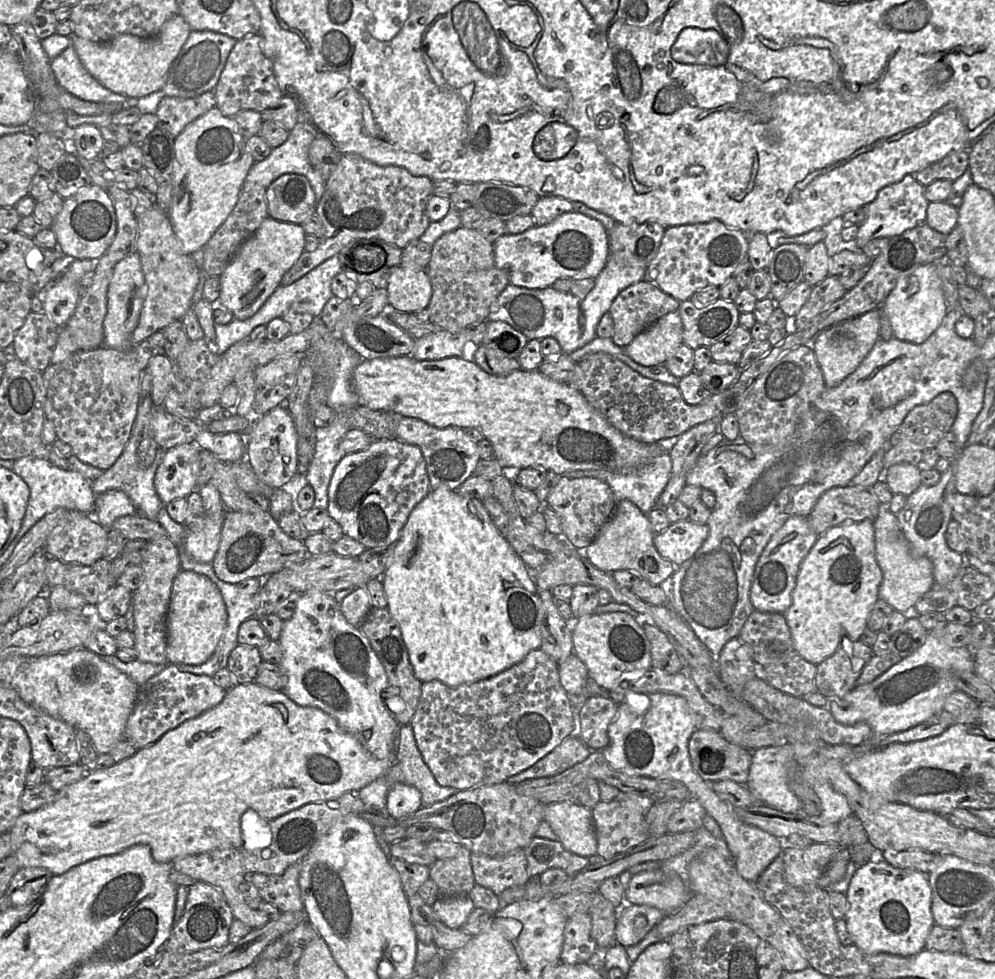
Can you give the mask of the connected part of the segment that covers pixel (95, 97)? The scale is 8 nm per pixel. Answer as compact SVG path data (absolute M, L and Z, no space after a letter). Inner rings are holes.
M72 44L50 59L50 67L57 84L77 98L95 103L125 103L137 106L138 99L126 97L104 87L82 65Z

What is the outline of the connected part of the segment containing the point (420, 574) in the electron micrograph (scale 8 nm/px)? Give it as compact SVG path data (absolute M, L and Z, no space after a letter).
M447 486L430 490L411 511L394 544L392 561L380 578L387 598L386 607L399 625L414 675L422 683L438 680L449 687L457 687L485 680L519 663L530 651L541 646L543 609L531 571L498 532L482 502L476 498L463 496Z

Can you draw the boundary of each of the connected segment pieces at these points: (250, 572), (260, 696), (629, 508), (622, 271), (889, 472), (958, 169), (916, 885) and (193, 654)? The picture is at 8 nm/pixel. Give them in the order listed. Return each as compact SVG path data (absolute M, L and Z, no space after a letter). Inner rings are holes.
M228 510L212 564L220 580L238 584L253 577L267 578L290 564L302 561L307 556L309 556L308 551L303 541L285 534L269 511L242 513Z
M256 682L237 684L227 691L222 702L214 708L185 721L165 733L155 743L137 750L133 756L116 762L108 769L87 771L81 780L58 791L56 798L50 804L33 812L23 812L9 829L13 856L17 859L20 868L46 868L56 876L94 858L118 854L137 844L149 846L153 859L158 863L172 863L178 858L214 849L242 848L242 816L246 811L254 810L261 819L269 822L306 804L331 800L347 792L358 792L383 777L392 763L393 759L381 760L373 757L355 736L341 729L335 719L324 711L314 707L299 706L283 691L275 691Z
M624 499L617 503L612 516L586 547L586 554L592 565L602 571L628 570L637 574L640 579L660 585L665 590L676 567L679 566L659 554L653 543L655 535L647 515L633 502Z
M610 258L600 274L594 278L594 287L584 299L564 293L552 287L528 289L512 284L500 293L491 305L488 321L504 321L528 340L555 338L564 354L585 346L596 336L596 327L601 317L607 313L617 295L625 288L644 279L646 268L620 267Z
M909 463L895 464L887 468L878 481L886 482L893 494L908 497L922 485L921 469Z
M967 150L951 152L913 176L924 187L939 179L955 181L968 169L969 154Z
M885 860L859 866L846 892L848 910L845 922L854 944L864 953L910 956L923 950L934 918L932 890L926 873L896 868Z
M181 570L176 576L167 618L168 663L200 665L214 653L227 624L227 611L218 587L207 576Z

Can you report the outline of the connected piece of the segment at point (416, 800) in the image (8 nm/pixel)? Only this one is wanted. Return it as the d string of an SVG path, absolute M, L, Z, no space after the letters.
M395 783L386 797L386 813L394 819L401 820L422 807L420 791L410 785Z

